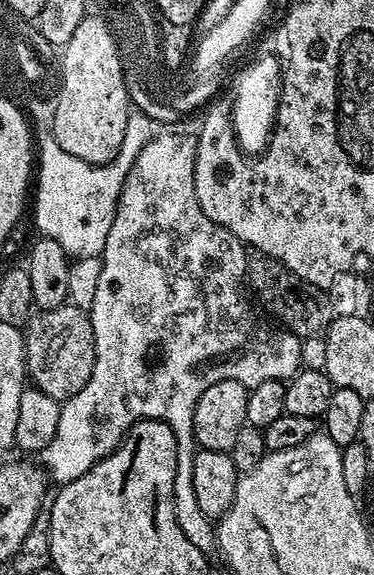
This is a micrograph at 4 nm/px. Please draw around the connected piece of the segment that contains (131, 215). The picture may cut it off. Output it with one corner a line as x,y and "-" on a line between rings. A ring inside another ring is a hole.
161,133
151,137
140,155
136,155
124,179
116,215
112,219
112,231
108,231
108,243
102,252
100,283
96,286
96,299
92,299
92,307
88,310
94,332
92,375
83,389
61,402
56,435
52,435
52,443
48,443
48,447
40,450
40,461
51,482
75,481
93,465
103,461
121,443
124,431
137,421
168,423
176,435
178,448
174,484
176,523
180,523
180,531
184,531
195,547
210,555
216,549
216,529
211,518
200,511
200,503
196,503
196,491
192,487
196,403
212,383
220,383
224,379
239,381
248,387
265,381
289,381
303,368
303,342
292,332
269,329
250,310
251,302
244,292
247,246
223,225
212,223
212,219
204,215
200,199
196,199
195,138
186,133
-
153,345
158,345
158,362
154,369
150,369
146,356

